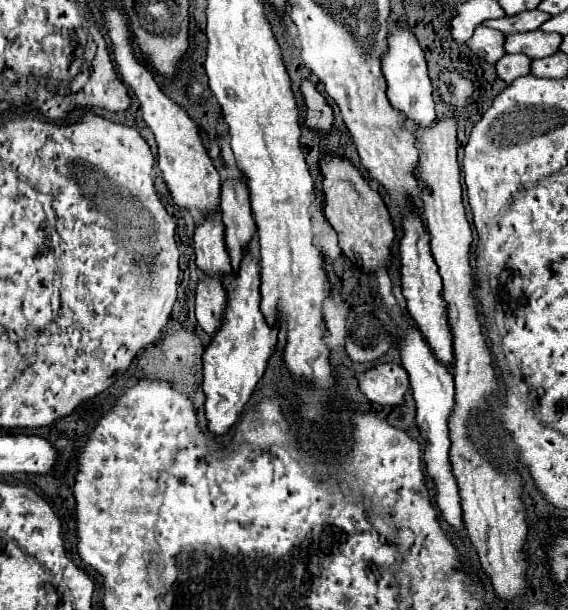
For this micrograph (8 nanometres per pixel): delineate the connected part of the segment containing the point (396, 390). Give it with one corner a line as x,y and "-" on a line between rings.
378,364
356,376
360,392
376,404
396,406
408,390
408,374
400,364

